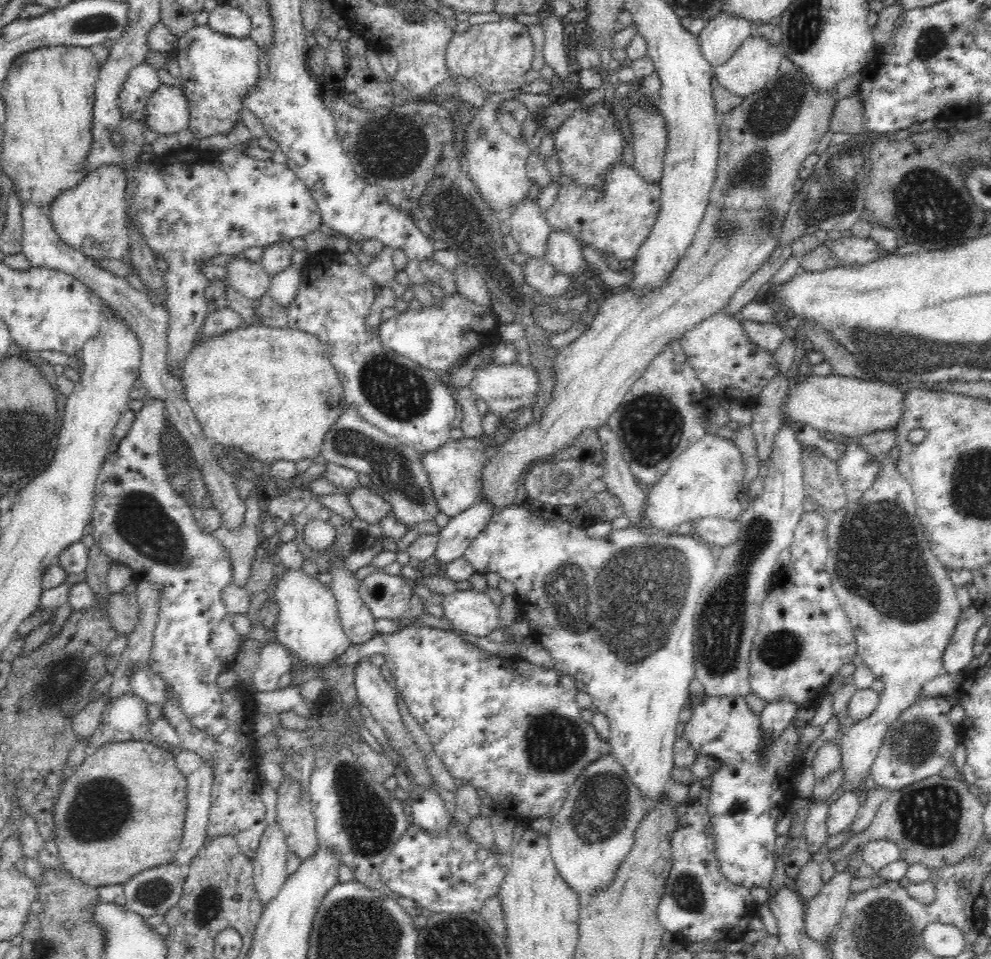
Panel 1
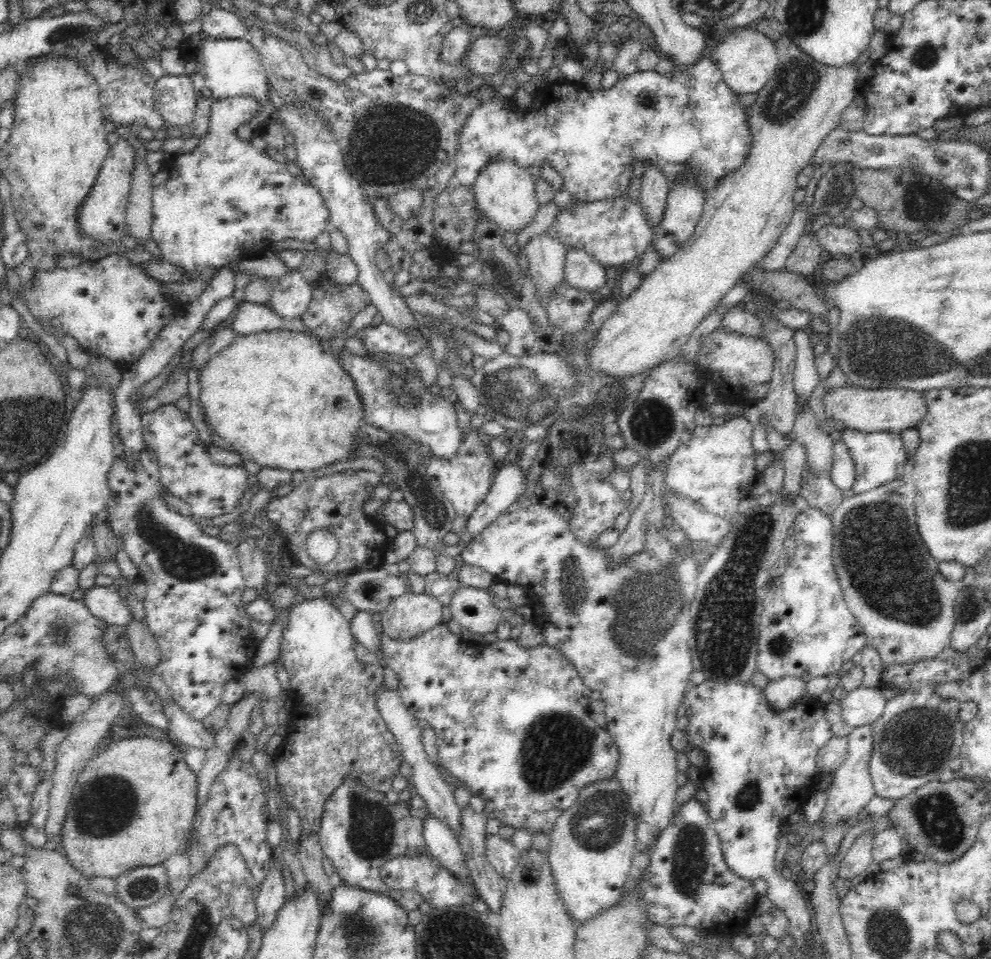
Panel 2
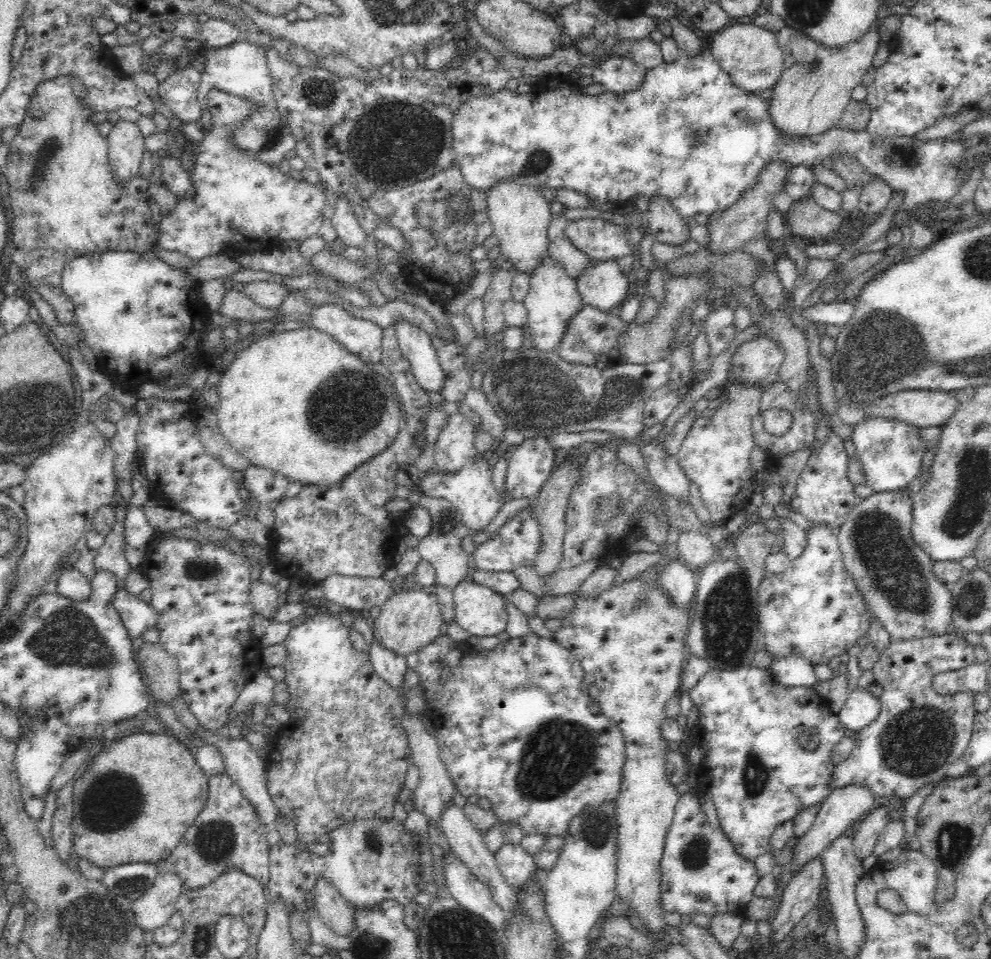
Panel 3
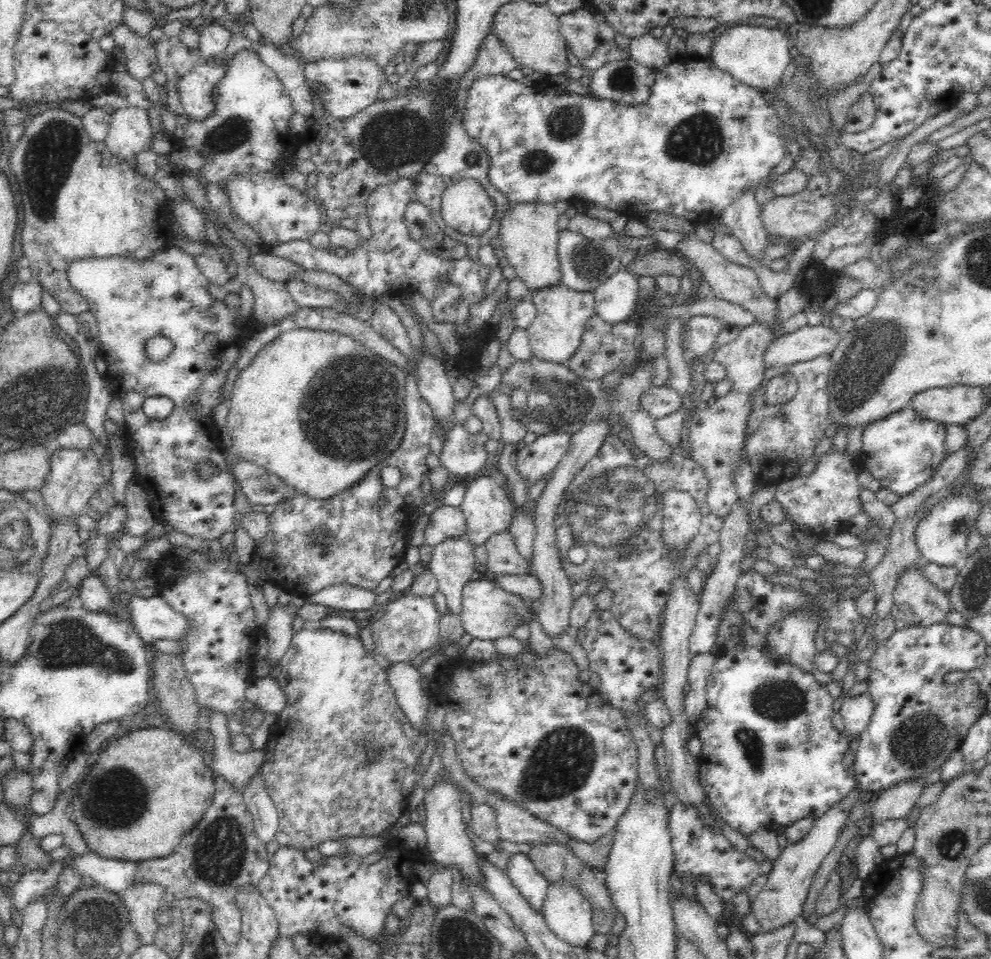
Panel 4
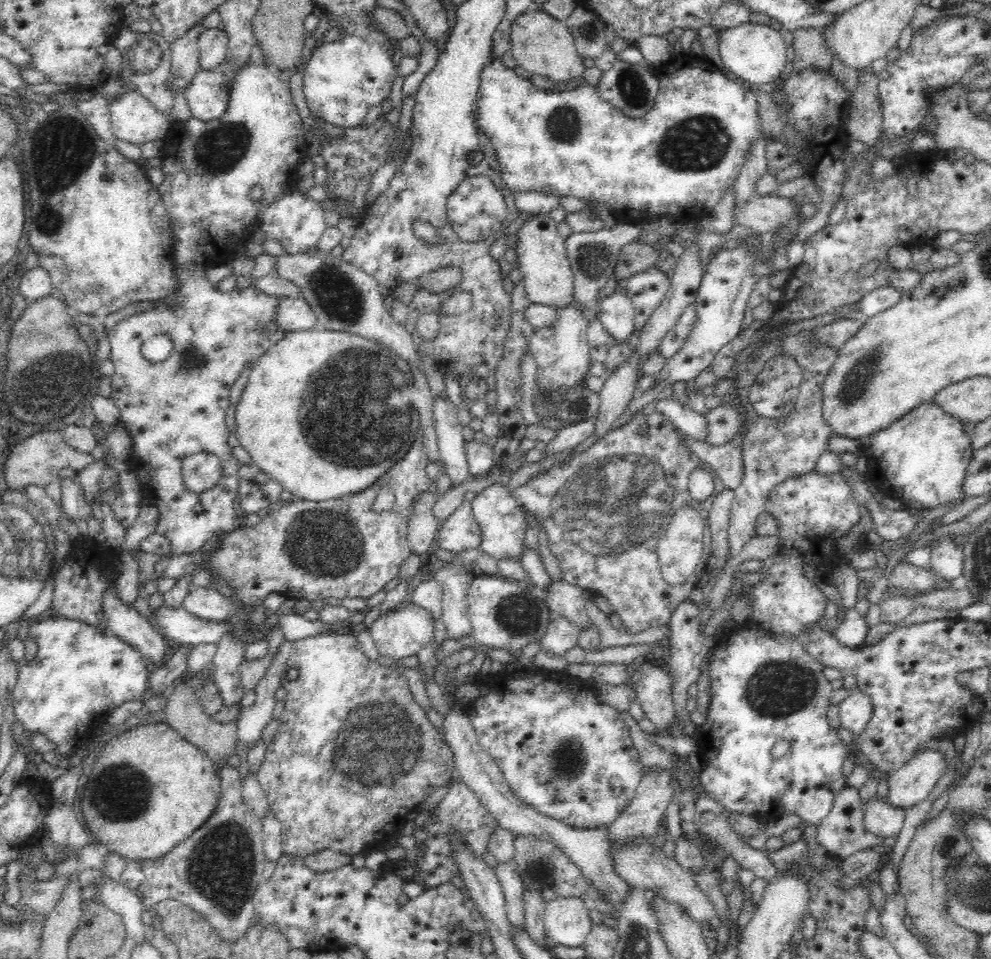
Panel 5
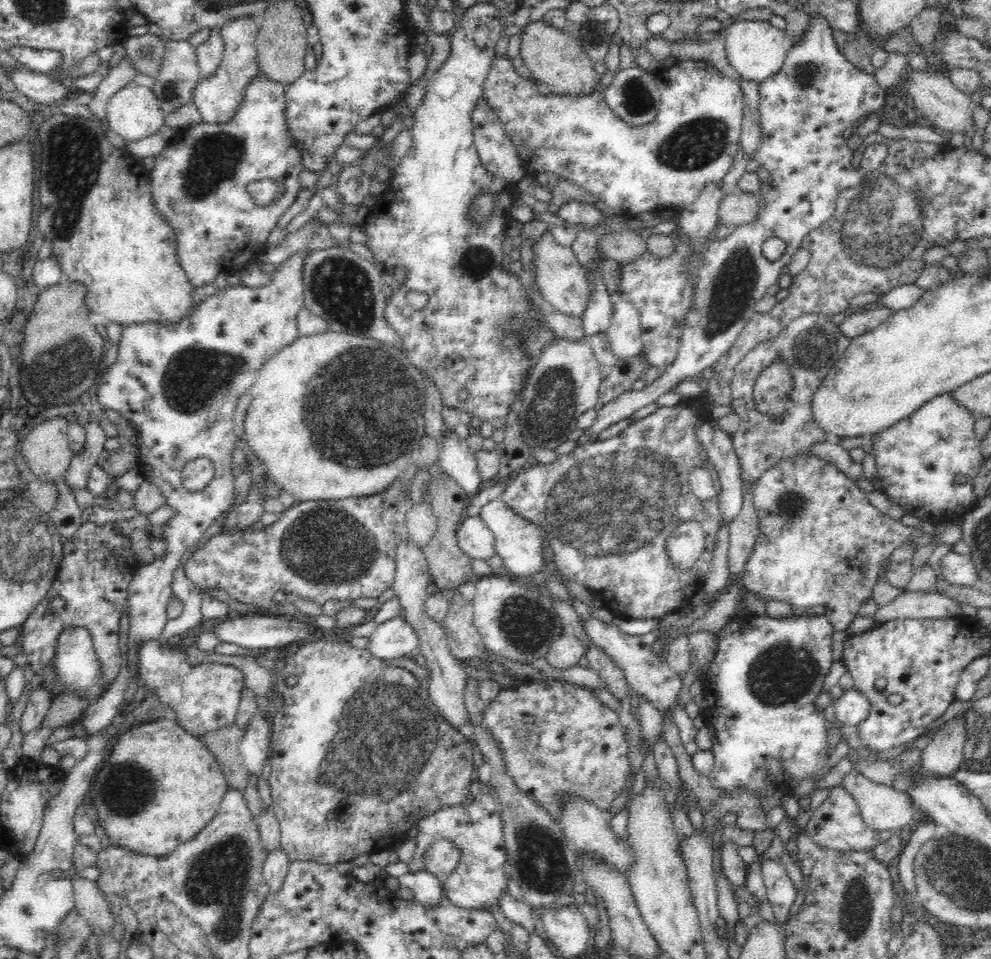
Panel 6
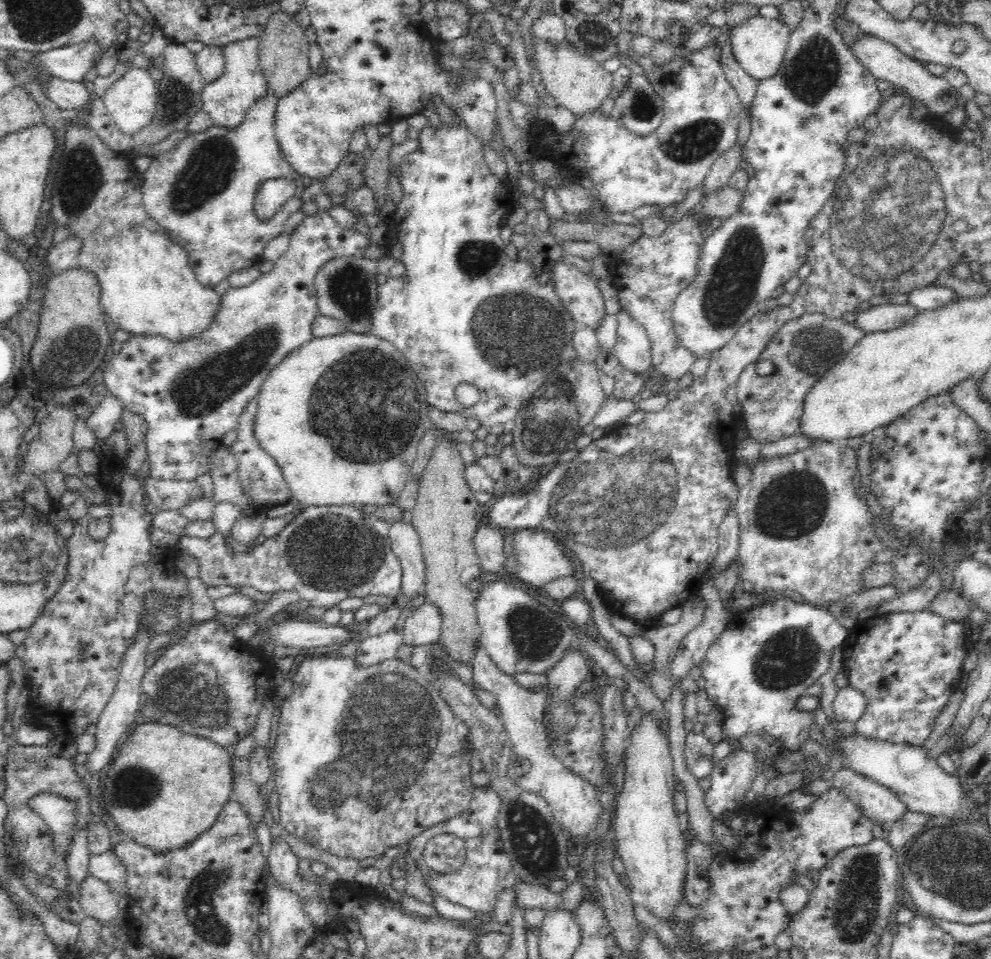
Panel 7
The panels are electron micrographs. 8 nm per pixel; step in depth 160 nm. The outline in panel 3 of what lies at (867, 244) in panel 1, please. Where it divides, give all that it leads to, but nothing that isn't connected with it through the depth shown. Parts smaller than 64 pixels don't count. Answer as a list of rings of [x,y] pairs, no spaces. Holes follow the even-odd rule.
[[[811,195],[793,204],[789,220],[795,237],[814,238],[820,242],[828,242],[829,236],[837,233],[843,223],[841,212],[826,211]]]

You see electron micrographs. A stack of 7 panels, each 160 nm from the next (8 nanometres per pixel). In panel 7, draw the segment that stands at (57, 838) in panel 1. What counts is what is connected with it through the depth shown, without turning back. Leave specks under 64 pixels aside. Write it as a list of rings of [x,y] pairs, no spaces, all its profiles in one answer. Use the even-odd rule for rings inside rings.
[[[166,719],[158,723],[142,723],[134,726],[118,747],[101,798],[106,804],[106,812],[125,839],[157,853],[181,849],[214,824],[222,806],[232,797],[231,770],[230,756],[225,747],[207,738],[182,732],[169,725]]]

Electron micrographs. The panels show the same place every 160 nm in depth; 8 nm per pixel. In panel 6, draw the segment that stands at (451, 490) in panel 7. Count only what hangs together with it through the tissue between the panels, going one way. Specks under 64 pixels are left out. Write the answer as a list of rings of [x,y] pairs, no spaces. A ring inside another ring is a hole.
[[[442,474],[440,478],[434,477],[431,482],[427,483],[430,486],[428,488],[428,501],[430,501],[432,511],[436,515],[437,530],[434,538],[422,548],[422,552],[429,564],[432,588],[442,591],[449,597],[452,590],[458,590],[461,584],[468,583],[474,574],[470,568],[471,559],[460,551],[456,539],[456,526],[462,522],[464,516],[467,516],[466,512],[471,502],[471,496],[446,474]]]

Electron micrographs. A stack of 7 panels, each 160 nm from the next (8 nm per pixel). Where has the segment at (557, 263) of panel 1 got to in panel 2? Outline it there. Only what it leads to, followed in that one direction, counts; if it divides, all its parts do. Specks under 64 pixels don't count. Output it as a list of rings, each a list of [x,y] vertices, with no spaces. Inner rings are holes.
[[[568,247],[564,256],[564,281],[570,286],[593,293],[606,282],[608,268],[583,250]]]

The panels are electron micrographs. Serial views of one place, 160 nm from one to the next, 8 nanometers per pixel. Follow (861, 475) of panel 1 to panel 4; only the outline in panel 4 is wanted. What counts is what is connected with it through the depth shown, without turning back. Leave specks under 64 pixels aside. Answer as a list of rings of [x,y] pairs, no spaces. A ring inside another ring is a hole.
[[[905,406],[902,410],[880,418],[876,422],[870,422],[863,428],[861,452],[864,458],[865,469],[872,473],[874,479],[881,482],[881,488],[886,488],[897,495],[904,495],[916,489],[916,486],[923,484],[932,478],[936,466],[942,462],[948,452],[944,449],[944,436],[946,436],[946,425],[944,423],[922,418],[912,407]]]

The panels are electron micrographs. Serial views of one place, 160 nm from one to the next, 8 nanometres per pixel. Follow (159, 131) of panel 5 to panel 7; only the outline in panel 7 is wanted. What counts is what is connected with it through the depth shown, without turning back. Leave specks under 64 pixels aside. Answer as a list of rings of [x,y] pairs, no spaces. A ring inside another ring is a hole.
[[[130,68],[126,74],[112,83],[103,94],[103,103],[107,112],[116,123],[119,130],[127,136],[136,136],[140,130],[144,130],[153,121],[157,109],[158,87],[157,76],[149,70],[142,68]]]

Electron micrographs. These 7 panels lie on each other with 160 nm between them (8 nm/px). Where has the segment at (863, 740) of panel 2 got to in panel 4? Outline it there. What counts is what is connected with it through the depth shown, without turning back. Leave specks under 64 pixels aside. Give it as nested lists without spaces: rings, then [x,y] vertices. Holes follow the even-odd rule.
[[[859,790],[848,792],[842,796],[836,804],[833,804],[820,816],[813,821],[810,832],[798,840],[798,842],[789,844],[783,843],[782,852],[778,859],[773,863],[771,871],[767,874],[767,881],[763,889],[751,901],[751,912],[754,913],[761,932],[770,932],[776,930],[788,922],[793,922],[800,917],[802,905],[806,900],[808,888],[812,884],[812,878],[816,870],[820,868],[822,859],[834,848],[840,832],[842,832],[848,817],[851,815],[852,807],[862,798],[864,793]]]

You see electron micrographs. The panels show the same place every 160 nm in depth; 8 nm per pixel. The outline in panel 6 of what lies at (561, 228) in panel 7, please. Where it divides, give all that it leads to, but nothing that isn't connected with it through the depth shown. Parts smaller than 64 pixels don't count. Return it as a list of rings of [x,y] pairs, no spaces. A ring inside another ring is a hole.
[[[627,228],[621,232],[610,233],[603,236],[599,240],[599,248],[601,248],[601,252],[603,252],[603,256],[605,256],[606,259],[610,258],[610,260],[614,260],[614,262],[622,266],[634,259],[640,258],[640,256],[647,251],[647,241],[642,239],[638,231],[632,231]]]

